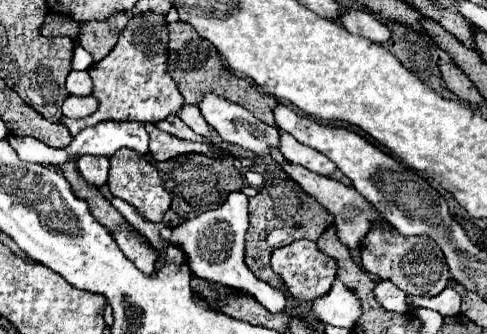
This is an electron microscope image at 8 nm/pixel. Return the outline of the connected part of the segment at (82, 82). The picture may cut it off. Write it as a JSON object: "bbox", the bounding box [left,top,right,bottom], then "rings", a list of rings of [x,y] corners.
{"bbox":[67,70,93,96],"rings":[[[71,70],[67,76],[67,92],[73,96],[89,96],[93,90],[91,76],[87,72]]]}

